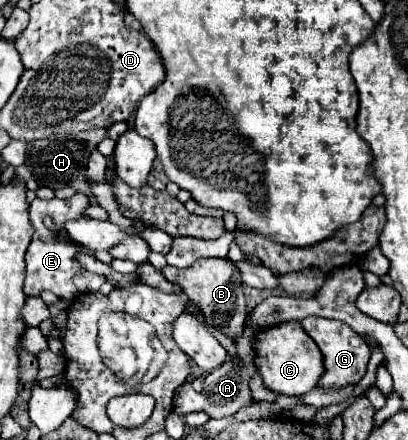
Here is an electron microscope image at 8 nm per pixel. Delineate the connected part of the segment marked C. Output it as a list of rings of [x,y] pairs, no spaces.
[[[290,320],[258,332],[258,336],[254,336],[254,352],[254,364],[264,380],[264,386],[276,394],[300,396],[316,388],[318,376],[322,376],[322,354],[314,340],[310,340],[310,336],[302,330],[300,322]]]

